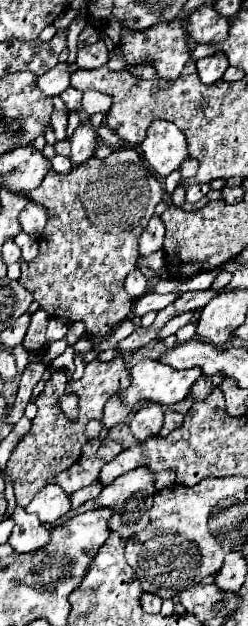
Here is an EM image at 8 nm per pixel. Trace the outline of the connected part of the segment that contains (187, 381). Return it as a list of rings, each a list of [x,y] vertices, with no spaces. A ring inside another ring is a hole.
[[[144,358],[142,362],[138,362],[136,366],[132,366],[132,382],[130,386],[122,392],[122,394],[116,394],[112,398],[112,402],[106,402],[104,406],[104,418],[102,418],[102,432],[100,432],[100,438],[104,440],[108,430],[120,422],[126,420],[126,416],[130,414],[130,410],[140,404],[140,402],[158,402],[162,406],[172,406],[172,404],[178,404],[182,402],[192,384],[198,380],[198,376],[202,374],[202,370],[196,366],[196,368],[188,368],[188,370],[174,370],[172,366],[166,366],[162,364],[160,360],[150,360],[150,358]]]

